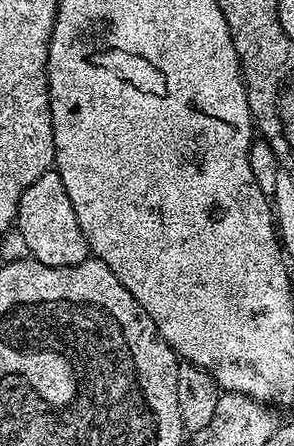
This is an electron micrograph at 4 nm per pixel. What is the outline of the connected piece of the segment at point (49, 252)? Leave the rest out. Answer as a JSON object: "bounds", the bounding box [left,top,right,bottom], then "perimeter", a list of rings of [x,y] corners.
{"bounds":[16,169,91,268],"perimeter":[[[57,169],[44,172],[44,176],[40,176],[40,180],[36,180],[36,184],[29,186],[24,196],[20,196],[16,229],[24,236],[29,257],[40,264],[68,268],[91,257],[90,245],[80,228],[80,220],[76,220],[72,200],[68,200],[68,188],[64,188],[64,180]]]}

